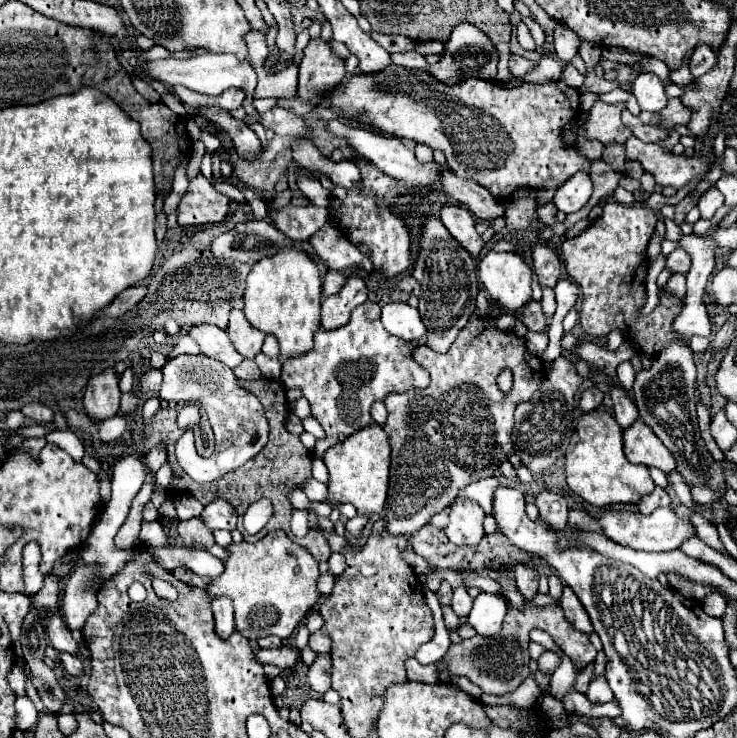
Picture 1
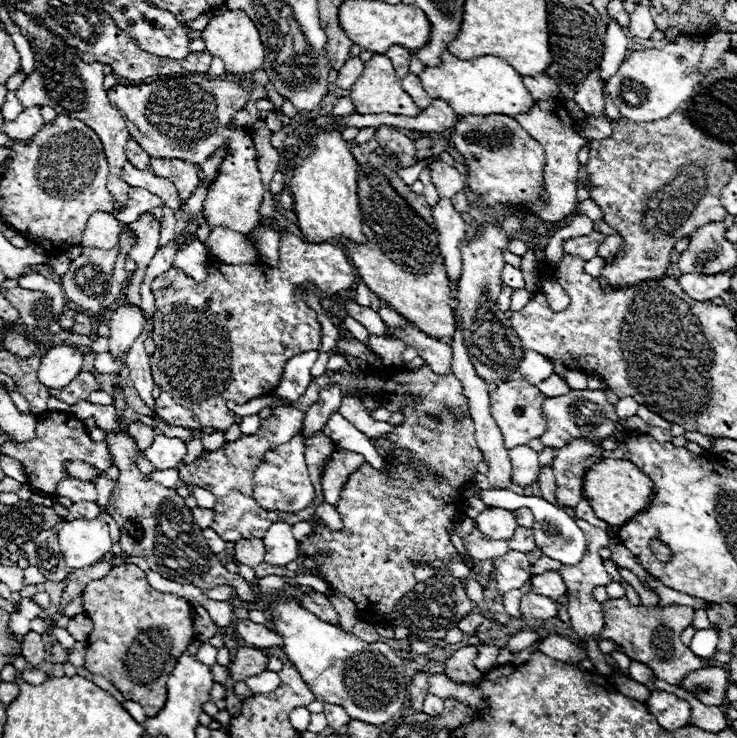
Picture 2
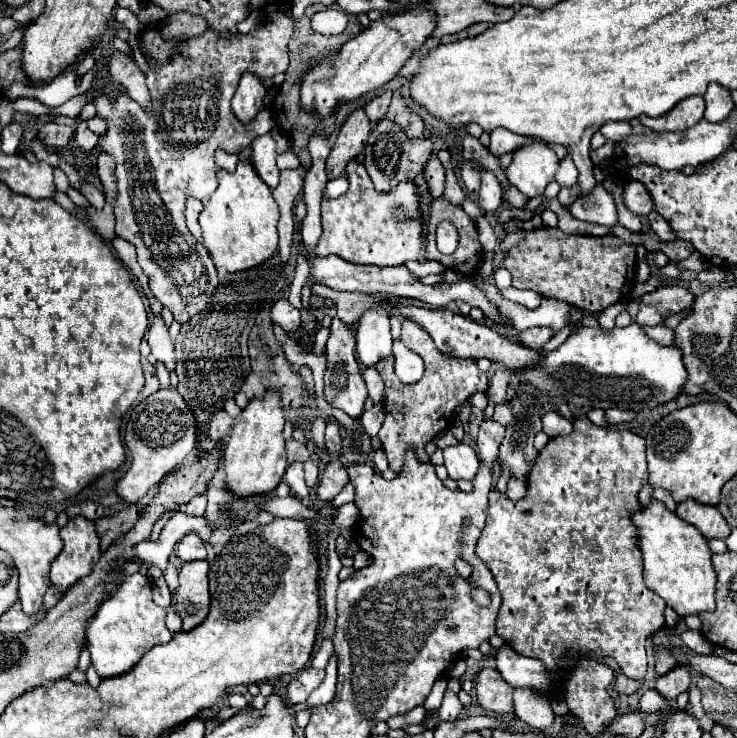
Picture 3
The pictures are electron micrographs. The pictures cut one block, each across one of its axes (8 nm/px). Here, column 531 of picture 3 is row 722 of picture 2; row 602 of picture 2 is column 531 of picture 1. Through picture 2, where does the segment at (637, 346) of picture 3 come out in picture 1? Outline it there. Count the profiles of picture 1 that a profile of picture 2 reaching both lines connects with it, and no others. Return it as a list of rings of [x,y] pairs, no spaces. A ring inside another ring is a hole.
[[[490,250],[478,266],[478,278],[490,300],[508,314],[532,300],[532,270],[518,254]]]

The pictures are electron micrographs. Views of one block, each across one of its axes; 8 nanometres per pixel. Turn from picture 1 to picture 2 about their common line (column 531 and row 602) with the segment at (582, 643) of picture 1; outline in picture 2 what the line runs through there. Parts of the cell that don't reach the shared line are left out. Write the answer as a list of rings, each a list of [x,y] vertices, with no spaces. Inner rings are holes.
[[[626,596],[606,600],[602,602],[602,614],[604,614],[604,630],[598,634],[598,640],[612,640],[622,650],[632,658],[648,664],[656,678],[680,686],[680,680],[684,674],[690,670],[698,670],[708,664],[708,660],[698,658],[694,652],[688,650],[680,642],[680,634],[692,624],[692,614],[694,610],[688,606],[678,606],[678,604],[668,604],[668,606],[654,606],[654,608],[644,608],[630,604]]]

